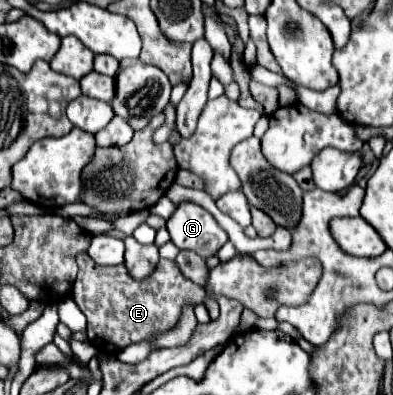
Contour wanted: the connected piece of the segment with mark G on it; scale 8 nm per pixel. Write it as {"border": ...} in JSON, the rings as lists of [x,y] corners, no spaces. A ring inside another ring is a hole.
{"border":[[[189,201],[177,205],[173,217],[167,219],[167,231],[179,249],[191,249],[203,259],[217,255],[229,239],[207,209]]]}

